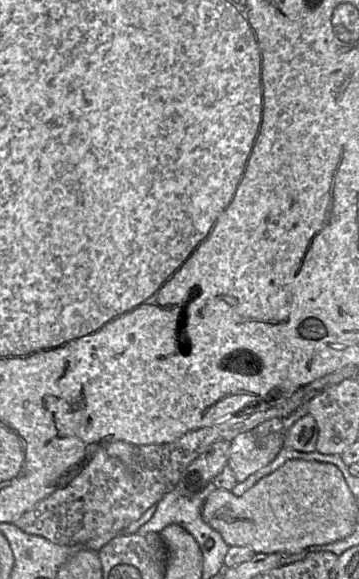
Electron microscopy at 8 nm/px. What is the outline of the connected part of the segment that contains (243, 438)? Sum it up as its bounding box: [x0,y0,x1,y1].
[228,431,284,483]

